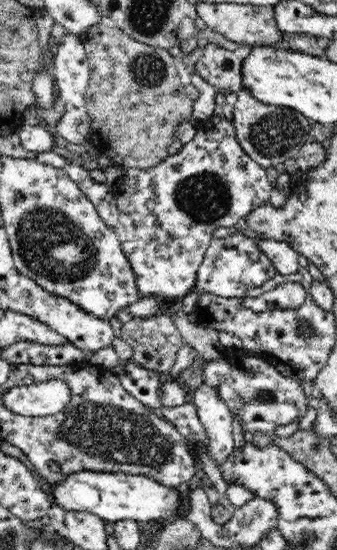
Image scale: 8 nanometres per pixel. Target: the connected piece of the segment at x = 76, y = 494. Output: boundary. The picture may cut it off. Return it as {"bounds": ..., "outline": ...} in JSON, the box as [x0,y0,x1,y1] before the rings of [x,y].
{"bounds":[52,471,181,523],"outline":[[[78,471],[52,485],[55,503],[66,509],[83,510],[98,515],[105,521],[133,520],[139,523],[169,517],[181,509],[181,497],[175,489],[157,483],[144,475],[105,473],[102,471]]]}

